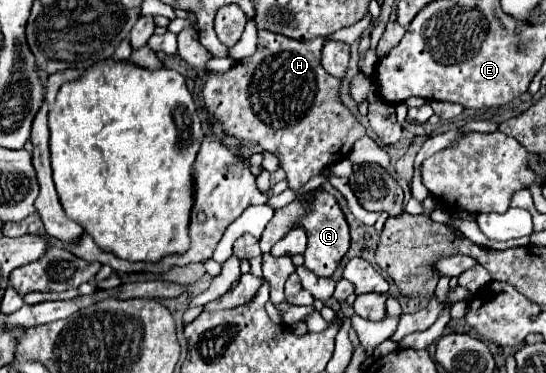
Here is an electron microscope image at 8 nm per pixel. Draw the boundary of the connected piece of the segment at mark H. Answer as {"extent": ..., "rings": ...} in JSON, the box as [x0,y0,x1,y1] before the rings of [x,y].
{"extent":[203,29,365,189],"rings":[[[259,29],[257,51],[251,57],[235,61],[225,73],[209,73],[203,87],[203,99],[209,113],[215,113],[227,135],[261,145],[265,151],[277,155],[281,169],[287,173],[289,189],[301,189],[311,177],[319,175],[325,165],[345,159],[357,139],[365,135],[365,127],[341,105],[339,79],[331,77],[321,67],[321,49],[325,39],[295,41],[285,35]]]}

